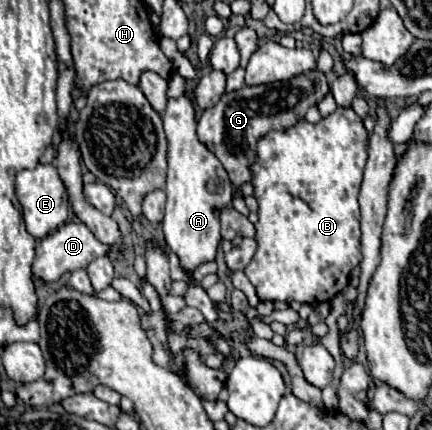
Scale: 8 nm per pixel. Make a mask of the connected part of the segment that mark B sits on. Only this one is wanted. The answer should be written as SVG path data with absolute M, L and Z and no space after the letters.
M338 108L318 124L300 120L286 132L268 132L258 142L254 170L254 198L258 200L256 242L258 250L244 268L260 300L320 304L332 300L348 286L352 268L360 264L360 208L358 190L362 184L366 154L366 130L352 108Z

